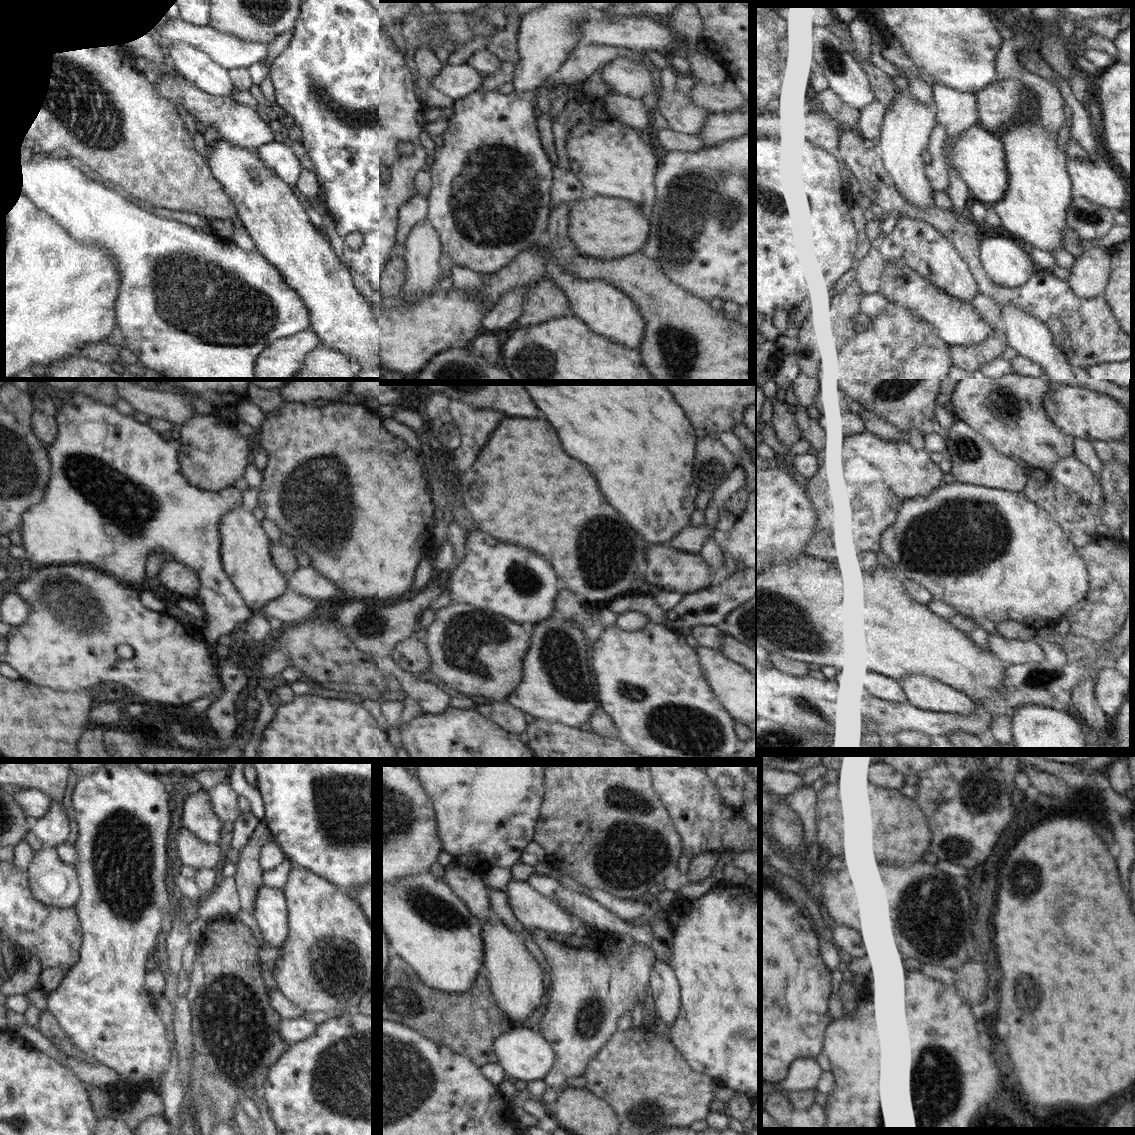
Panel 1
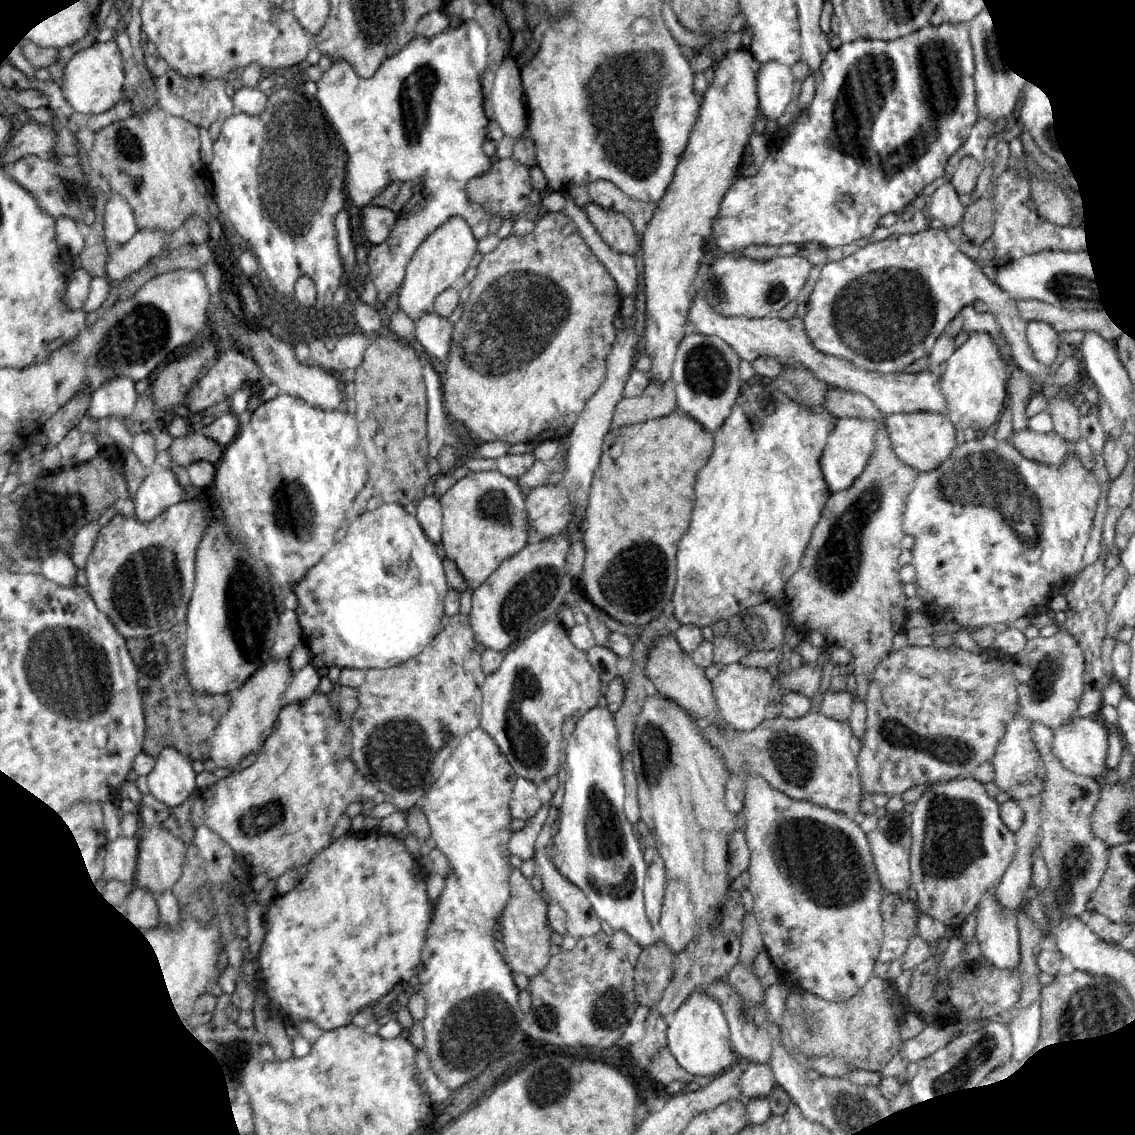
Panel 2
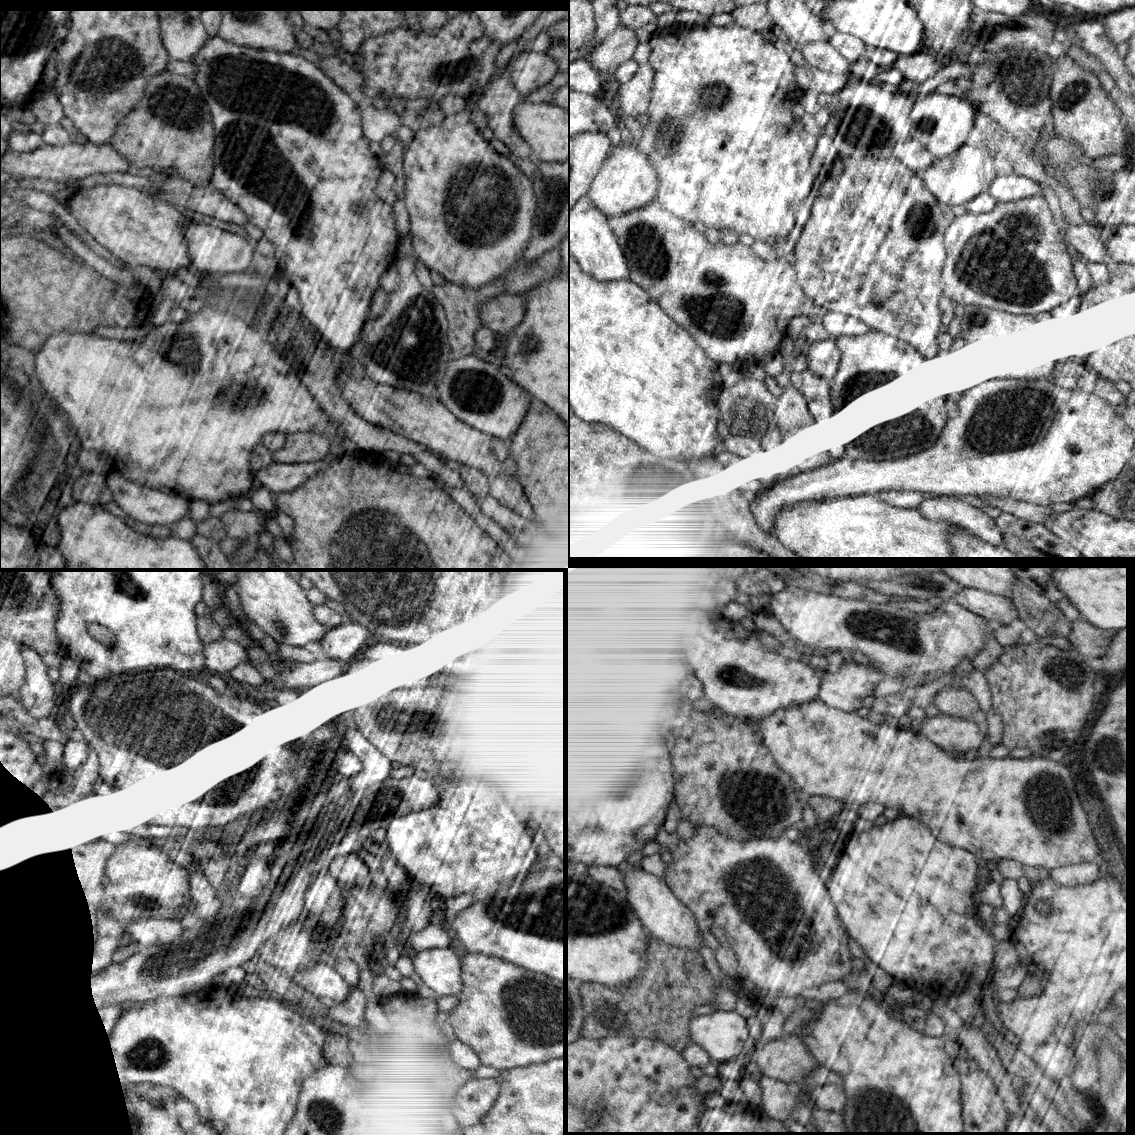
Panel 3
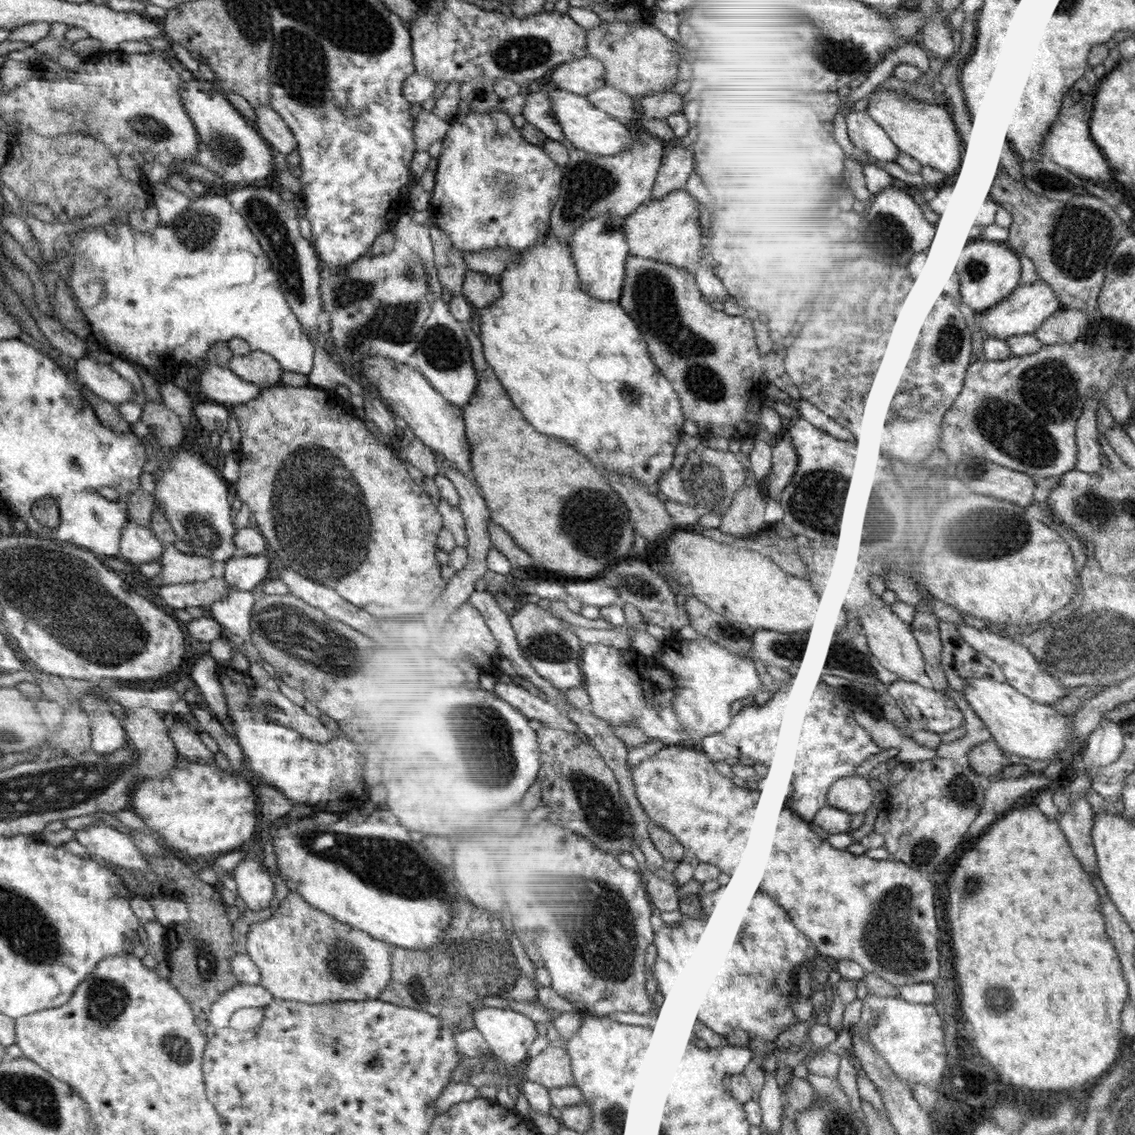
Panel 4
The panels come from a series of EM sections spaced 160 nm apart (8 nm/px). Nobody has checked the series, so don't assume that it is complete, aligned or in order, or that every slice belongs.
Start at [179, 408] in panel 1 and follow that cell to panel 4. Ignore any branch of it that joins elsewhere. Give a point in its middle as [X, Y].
[101, 380]

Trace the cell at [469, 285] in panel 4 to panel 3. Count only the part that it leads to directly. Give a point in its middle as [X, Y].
[500, 315]

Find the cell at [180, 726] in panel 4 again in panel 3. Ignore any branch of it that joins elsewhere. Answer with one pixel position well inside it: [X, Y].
[351, 868]

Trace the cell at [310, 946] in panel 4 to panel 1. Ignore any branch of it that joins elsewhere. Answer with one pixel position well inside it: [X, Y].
[329, 963]

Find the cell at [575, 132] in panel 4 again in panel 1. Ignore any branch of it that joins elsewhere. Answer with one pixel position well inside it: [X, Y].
[612, 162]

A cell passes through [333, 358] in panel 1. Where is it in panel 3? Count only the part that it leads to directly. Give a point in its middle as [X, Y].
[302, 448]

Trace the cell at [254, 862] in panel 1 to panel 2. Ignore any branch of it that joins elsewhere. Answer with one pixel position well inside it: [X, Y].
[193, 447]

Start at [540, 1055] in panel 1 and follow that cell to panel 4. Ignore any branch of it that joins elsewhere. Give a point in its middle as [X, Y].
[510, 1034]

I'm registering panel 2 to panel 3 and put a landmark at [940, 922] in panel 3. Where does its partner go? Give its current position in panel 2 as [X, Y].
[337, 952]

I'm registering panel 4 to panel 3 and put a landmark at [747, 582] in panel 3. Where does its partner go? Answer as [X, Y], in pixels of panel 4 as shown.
[671, 616]

